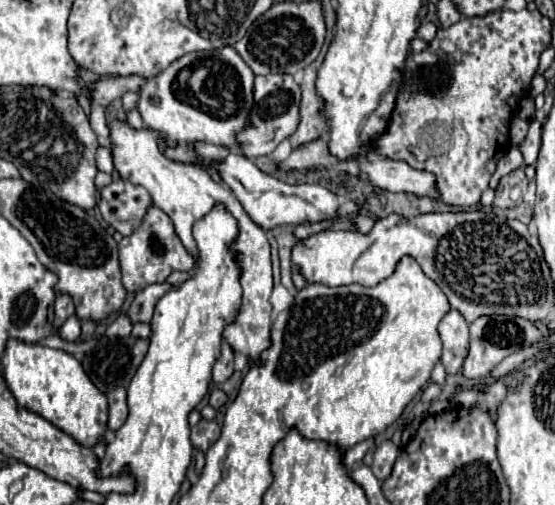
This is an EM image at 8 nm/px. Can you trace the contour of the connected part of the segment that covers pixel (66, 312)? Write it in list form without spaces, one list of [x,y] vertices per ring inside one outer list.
[[[57,295],[57,301],[55,301],[55,321],[53,321],[53,331],[57,333],[59,327],[65,323],[67,317],[71,317],[75,313],[75,307],[73,307],[73,301],[69,295]]]

